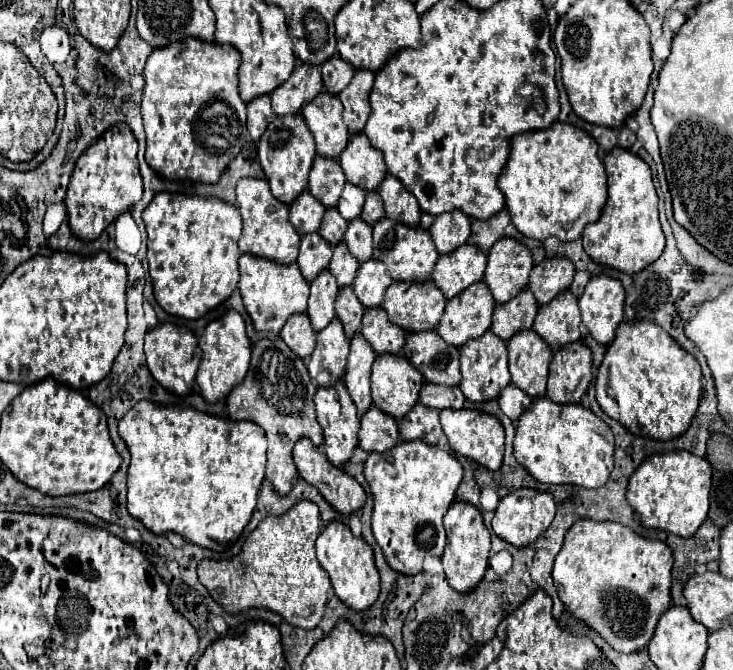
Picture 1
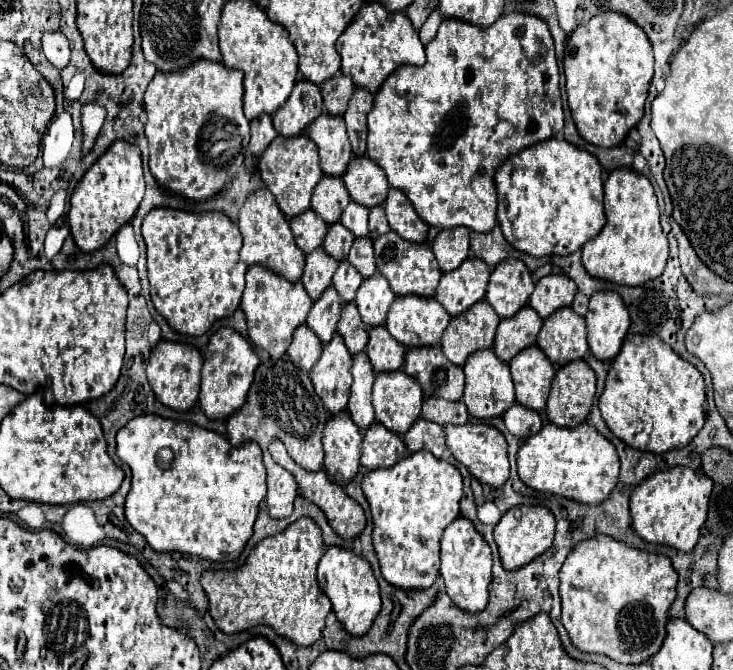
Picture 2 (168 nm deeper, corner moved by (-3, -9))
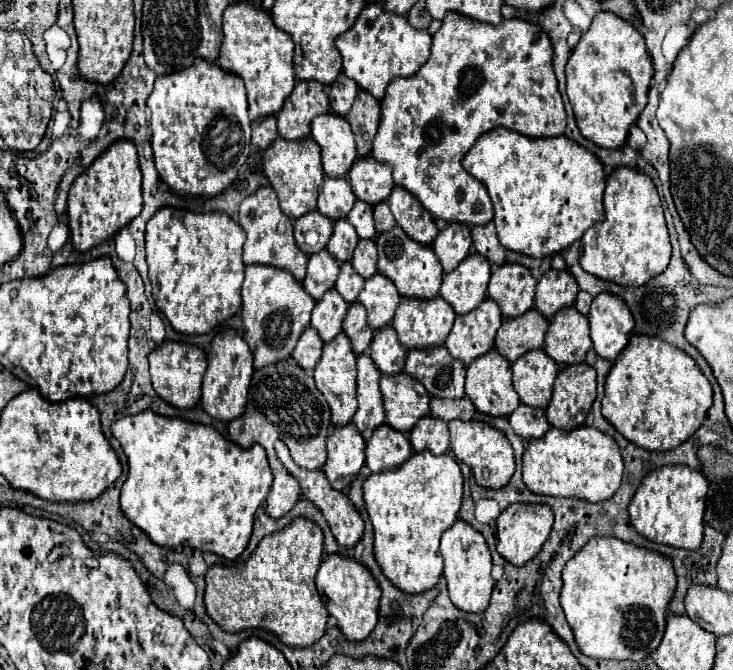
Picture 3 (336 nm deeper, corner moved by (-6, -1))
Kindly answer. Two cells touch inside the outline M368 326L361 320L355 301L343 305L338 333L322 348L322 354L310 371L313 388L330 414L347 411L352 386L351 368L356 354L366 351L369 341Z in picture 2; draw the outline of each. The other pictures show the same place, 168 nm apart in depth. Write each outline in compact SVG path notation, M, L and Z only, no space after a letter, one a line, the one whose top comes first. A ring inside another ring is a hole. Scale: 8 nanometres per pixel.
M355 301L343 305L338 323L338 334L343 337L351 357L366 351L369 341L368 326L361 320Z
M335 333L322 348L322 354L310 371L313 388L330 414L347 411L352 386L351 357L343 337Z

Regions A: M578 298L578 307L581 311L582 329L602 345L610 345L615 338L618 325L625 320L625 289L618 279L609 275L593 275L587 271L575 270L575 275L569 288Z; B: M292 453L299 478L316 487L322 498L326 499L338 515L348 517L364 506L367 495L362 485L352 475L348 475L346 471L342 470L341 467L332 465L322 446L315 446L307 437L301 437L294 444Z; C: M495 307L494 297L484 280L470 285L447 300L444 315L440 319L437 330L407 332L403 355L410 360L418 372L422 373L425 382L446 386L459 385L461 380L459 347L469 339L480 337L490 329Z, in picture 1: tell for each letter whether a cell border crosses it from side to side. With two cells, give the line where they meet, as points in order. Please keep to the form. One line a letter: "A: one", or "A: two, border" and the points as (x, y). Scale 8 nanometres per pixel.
A: two, border (591, 276), (584, 287), (579, 298)
B: one
C: two, border (437, 330), (450, 345), (458, 348)

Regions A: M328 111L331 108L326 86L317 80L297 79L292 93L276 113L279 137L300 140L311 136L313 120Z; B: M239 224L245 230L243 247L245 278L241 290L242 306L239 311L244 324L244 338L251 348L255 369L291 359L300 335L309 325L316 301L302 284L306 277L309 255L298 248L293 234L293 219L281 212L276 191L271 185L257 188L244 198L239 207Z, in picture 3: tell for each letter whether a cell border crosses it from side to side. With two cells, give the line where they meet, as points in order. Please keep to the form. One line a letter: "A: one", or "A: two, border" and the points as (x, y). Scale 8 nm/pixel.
A: one
B: two, border (245, 265), (258, 263), (279, 267), (301, 282)

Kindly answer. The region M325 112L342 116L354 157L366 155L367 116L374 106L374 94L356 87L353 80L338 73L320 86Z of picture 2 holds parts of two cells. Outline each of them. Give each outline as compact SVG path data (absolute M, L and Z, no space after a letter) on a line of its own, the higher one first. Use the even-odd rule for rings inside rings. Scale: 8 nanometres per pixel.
M338 73L323 82L320 86L322 104L325 112L332 116L342 116L346 112L349 100L352 99L356 85L345 74Z
M356 87L345 113L342 113L346 132L354 157L366 155L367 116L374 106L374 94L365 88Z

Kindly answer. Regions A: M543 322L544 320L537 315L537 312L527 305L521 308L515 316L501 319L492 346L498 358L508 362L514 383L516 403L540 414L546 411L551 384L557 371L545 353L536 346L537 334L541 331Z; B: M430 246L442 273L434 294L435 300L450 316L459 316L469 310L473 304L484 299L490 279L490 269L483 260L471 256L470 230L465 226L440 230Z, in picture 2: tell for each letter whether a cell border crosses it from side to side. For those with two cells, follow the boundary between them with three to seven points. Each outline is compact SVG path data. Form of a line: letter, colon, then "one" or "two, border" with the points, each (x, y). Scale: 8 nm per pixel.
A: two, border (535, 345), (521, 349), (509, 362)
B: two, border (470, 256), (456, 268), (442, 273)

